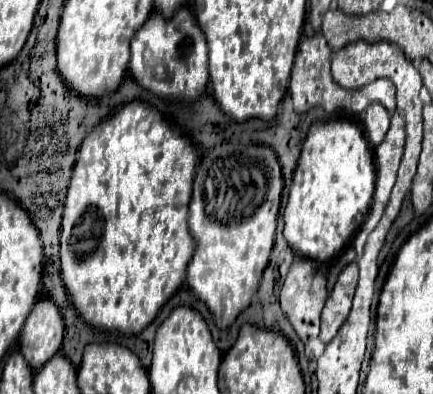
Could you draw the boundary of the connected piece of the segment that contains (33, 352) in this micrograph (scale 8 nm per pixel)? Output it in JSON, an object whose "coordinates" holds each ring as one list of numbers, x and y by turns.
{"coordinates":[[40,299,20,333,20,353,28,365,38,371,48,359,52,359,64,337,64,321,58,307,50,299]]}

